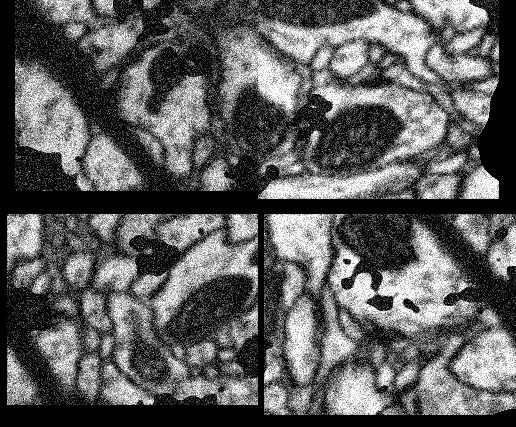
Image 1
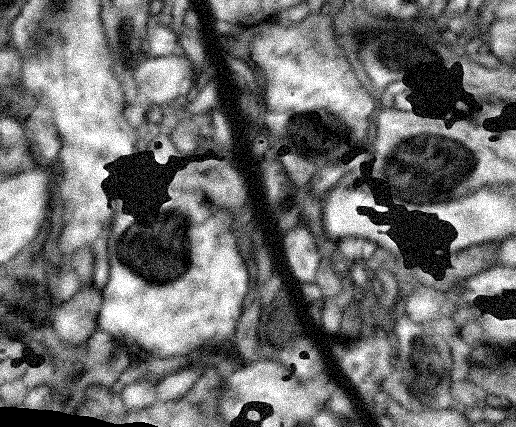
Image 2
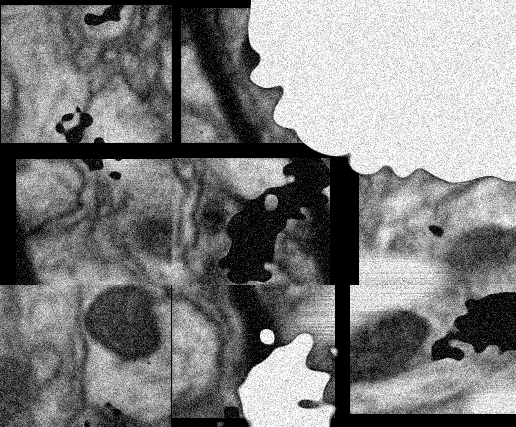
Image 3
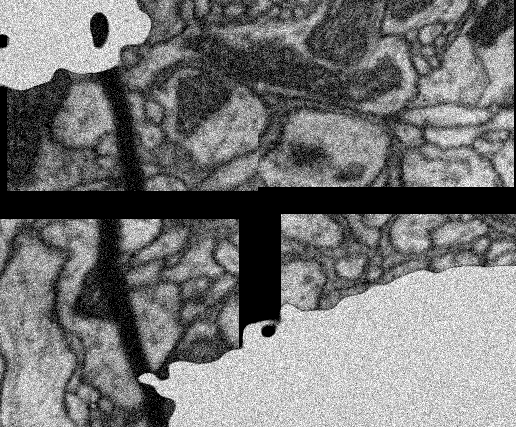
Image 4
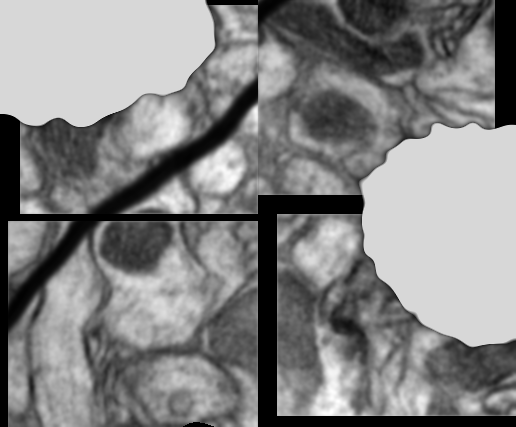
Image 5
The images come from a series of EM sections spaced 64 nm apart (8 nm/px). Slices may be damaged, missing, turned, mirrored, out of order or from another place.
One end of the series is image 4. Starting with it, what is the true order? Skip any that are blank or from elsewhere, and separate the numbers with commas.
4, 5, 1, 3, 2

